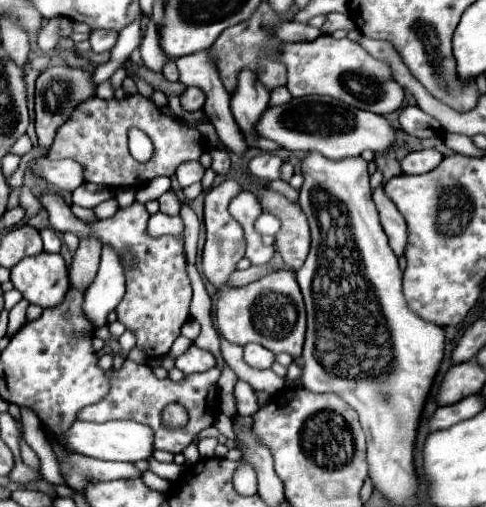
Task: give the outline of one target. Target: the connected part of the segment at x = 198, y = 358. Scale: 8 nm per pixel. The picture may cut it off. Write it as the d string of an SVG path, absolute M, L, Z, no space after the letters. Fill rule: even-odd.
M190 346L180 358L176 358L176 368L182 370L184 374L196 374L196 372L206 372L216 366L216 360L210 352L200 350L198 346Z

